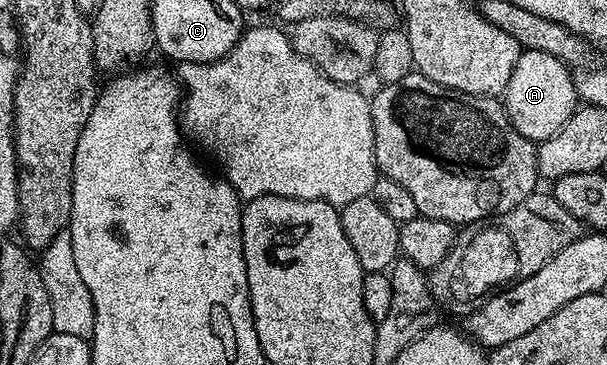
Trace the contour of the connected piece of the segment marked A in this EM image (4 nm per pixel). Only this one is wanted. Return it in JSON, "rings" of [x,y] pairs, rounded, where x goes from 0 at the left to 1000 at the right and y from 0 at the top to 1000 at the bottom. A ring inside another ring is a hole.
{"rings":[[[863,137],[850,164],[850,192],[837,214],[830,255],[834,321],[863,378],[891,389],[909,378],[954,293],[952,249],[946,233],[941,189],[923,159],[909,159],[896,137]]]}

